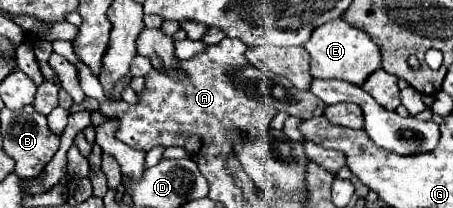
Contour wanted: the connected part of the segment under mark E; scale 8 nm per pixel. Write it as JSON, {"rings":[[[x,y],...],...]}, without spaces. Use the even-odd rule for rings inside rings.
{"rings":[[[345,19],[329,21],[311,33],[311,39],[303,45],[311,55],[311,77],[313,79],[341,79],[353,85],[363,85],[367,77],[381,69],[381,51],[375,47],[367,33],[351,27]]]}

